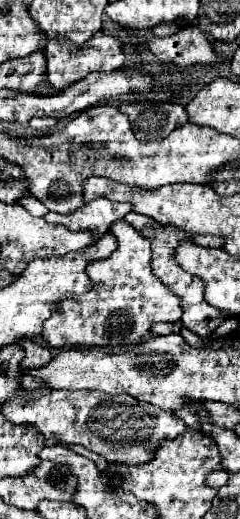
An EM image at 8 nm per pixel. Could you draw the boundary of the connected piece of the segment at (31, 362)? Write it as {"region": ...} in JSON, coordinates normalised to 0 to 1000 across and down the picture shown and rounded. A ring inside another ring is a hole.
{"region":[[[79,653],[79,665],[104,674],[104,688],[88,697],[96,713],[183,707],[213,696],[200,671],[138,661],[129,653]]]}

